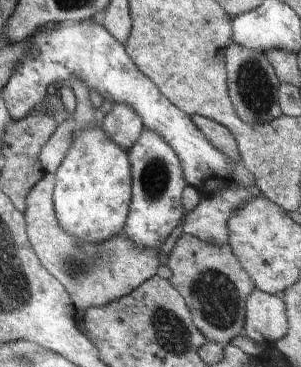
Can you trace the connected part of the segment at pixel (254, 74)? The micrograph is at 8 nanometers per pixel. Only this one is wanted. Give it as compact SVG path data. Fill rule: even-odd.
M230 42L224 56L227 69L227 92L235 112L250 125L270 123L283 113L277 102L280 81L264 52L257 52L236 42Z

